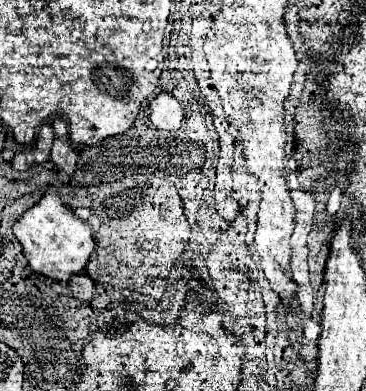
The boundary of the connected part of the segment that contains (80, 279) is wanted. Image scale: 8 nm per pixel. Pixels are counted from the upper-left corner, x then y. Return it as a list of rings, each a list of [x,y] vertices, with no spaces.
[[[85,272],[75,274],[69,284],[73,288],[73,292],[71,292],[73,298],[77,298],[77,300],[91,300],[93,288],[95,288],[95,282],[91,280],[91,276],[87,276]]]

